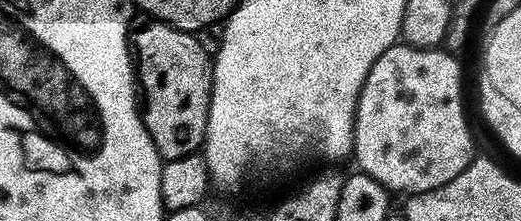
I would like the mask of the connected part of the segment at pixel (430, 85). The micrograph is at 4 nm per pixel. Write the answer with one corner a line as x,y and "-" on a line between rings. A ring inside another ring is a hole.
399,41
378,58
376,65
372,65
372,69
362,86
362,92
358,98
358,112
354,118
354,150
352,155
355,160
358,158
357,170
361,174
380,181
380,185
384,185
387,191
391,193
399,191
402,197
409,197
425,191
435,191
448,185
448,181
452,181
452,177
460,177
460,173
464,173
464,169
468,169
468,165
474,162
476,158
474,139
470,136
470,127
466,124
466,111
462,108
462,67
458,64
458,58
457,54
445,49
411,47
409,43

